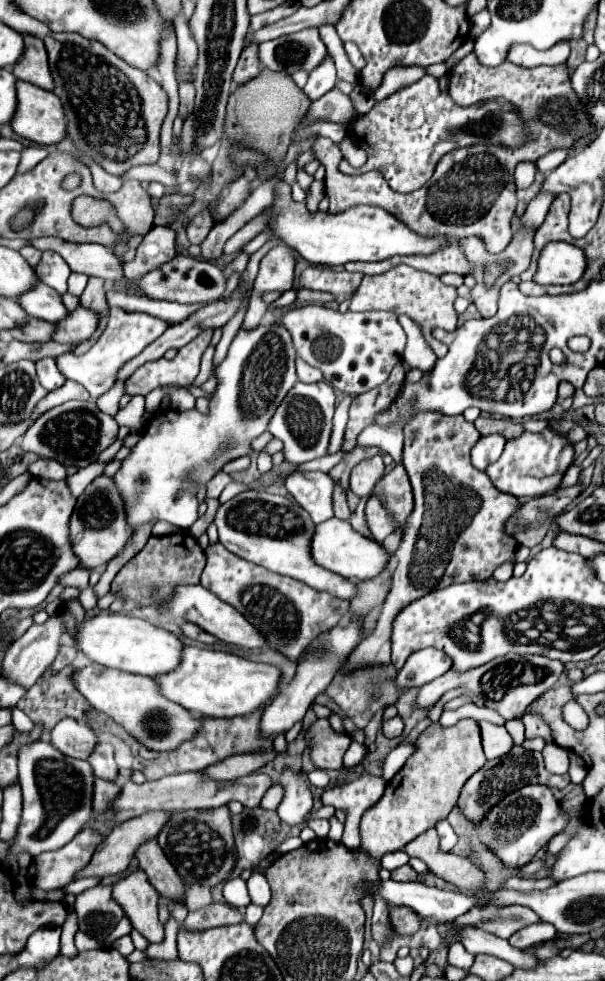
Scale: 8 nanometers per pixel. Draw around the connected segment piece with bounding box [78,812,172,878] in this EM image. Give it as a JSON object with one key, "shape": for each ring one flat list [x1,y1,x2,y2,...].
{"shape":[[148,812,148,814,142,814,142,816,136,816,136,818,130,818,128,822,116,826,110,836,106,836,106,840,96,848,94,852,94,858,90,860,90,864,78,874,78,878,84,878,84,876,112,876,112,874,118,874,118,872,124,872,136,850,140,848,140,844,148,842,148,840,154,840,156,834,160,834,160,830,164,828,164,822,168,822,172,814,170,812]]}

